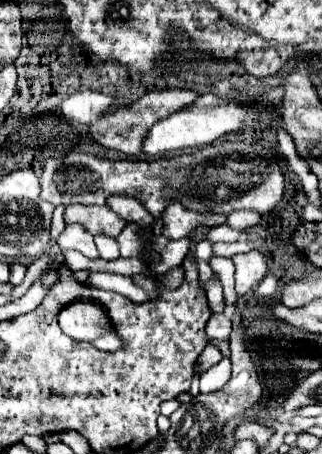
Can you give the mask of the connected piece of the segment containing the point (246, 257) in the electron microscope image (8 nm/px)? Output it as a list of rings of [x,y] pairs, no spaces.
[[[260,251],[240,253],[234,257],[236,265],[236,293],[248,293],[266,275],[266,257]]]

